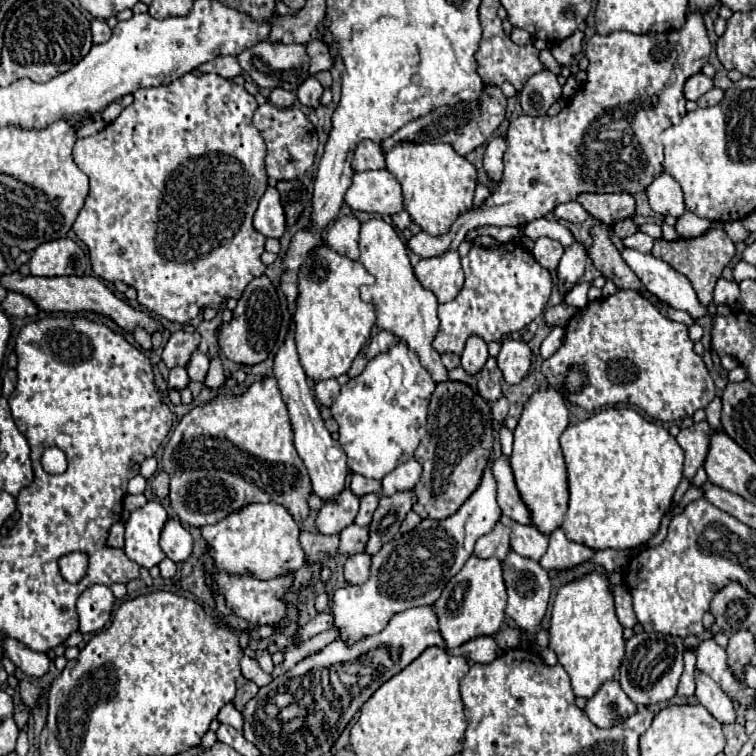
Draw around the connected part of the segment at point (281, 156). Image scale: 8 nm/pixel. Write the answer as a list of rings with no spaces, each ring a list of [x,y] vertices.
[[[264,103],[254,113],[254,127],[260,131],[262,139],[266,141],[266,171],[268,177],[274,181],[280,179],[298,179],[302,177],[314,163],[314,155],[318,149],[318,135],[314,131],[314,125],[308,121],[308,117],[296,109],[280,109],[272,103]]]

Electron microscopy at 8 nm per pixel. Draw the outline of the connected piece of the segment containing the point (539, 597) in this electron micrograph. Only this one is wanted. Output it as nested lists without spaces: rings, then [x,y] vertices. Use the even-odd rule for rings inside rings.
[[[514,549],[508,551],[508,557],[502,561],[502,573],[504,573],[504,583],[508,591],[508,603],[506,603],[506,615],[516,621],[520,629],[526,631],[530,645],[534,641],[534,635],[538,631],[538,625],[546,613],[548,599],[550,599],[550,577],[548,571],[538,563],[528,557],[520,557]]]

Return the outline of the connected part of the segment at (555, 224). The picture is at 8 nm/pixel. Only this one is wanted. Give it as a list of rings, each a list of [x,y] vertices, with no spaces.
[[[546,217],[536,219],[536,221],[528,223],[528,225],[524,225],[522,231],[524,231],[526,237],[532,237],[534,241],[540,239],[540,237],[556,239],[556,241],[562,243],[562,247],[568,247],[568,245],[572,245],[576,241],[566,225],[562,225],[560,221],[554,221],[554,219],[546,219]]]

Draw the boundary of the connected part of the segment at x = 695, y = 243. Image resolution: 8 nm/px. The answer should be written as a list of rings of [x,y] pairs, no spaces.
[[[710,229],[700,237],[694,239],[680,239],[680,241],[664,241],[664,239],[654,239],[654,247],[652,247],[652,255],[658,259],[664,259],[666,263],[670,263],[678,273],[686,275],[690,279],[690,283],[694,285],[698,299],[702,305],[710,305],[712,303],[712,291],[714,291],[714,283],[720,279],[722,269],[732,261],[736,249],[732,239],[726,235],[724,229]]]

